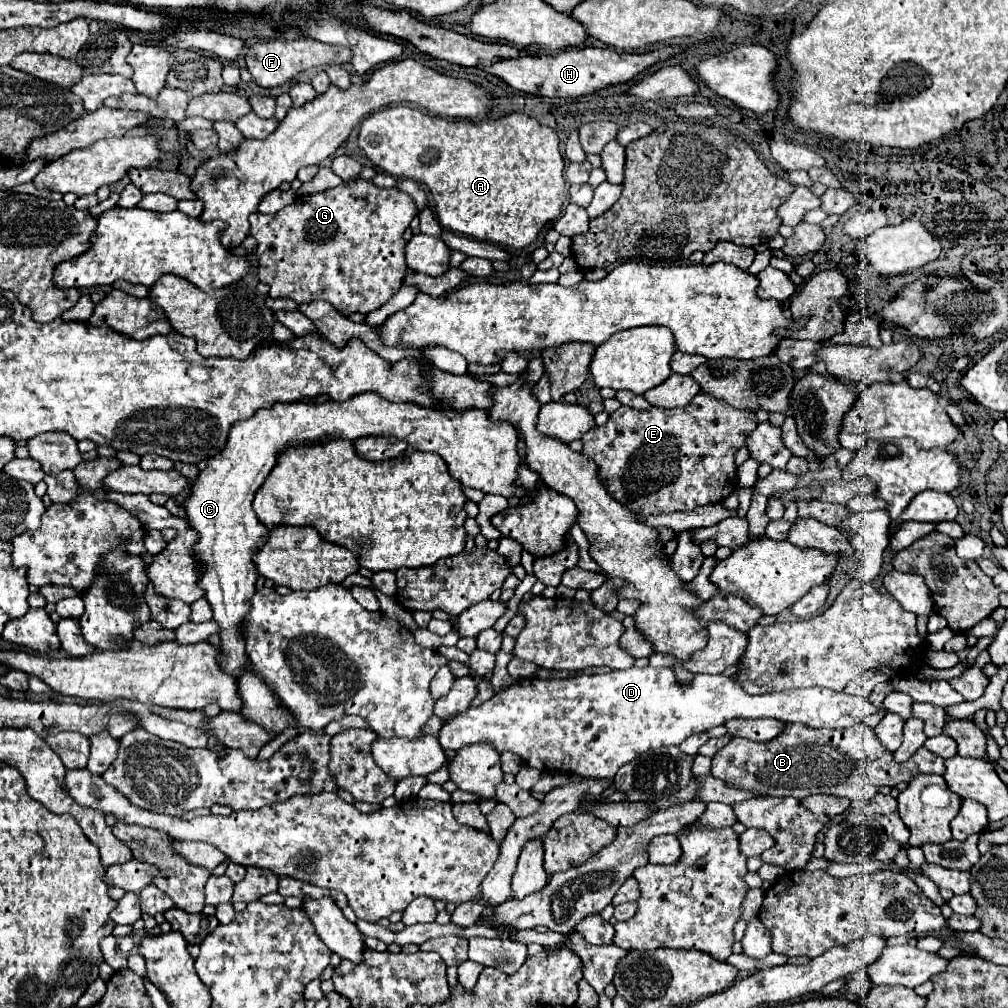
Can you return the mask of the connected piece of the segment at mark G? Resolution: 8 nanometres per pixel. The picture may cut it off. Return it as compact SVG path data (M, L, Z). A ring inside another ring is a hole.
M352 180L352 182L342 182L340 186L336 188L330 188L330 190L324 190L320 194L312 194L312 196L298 196L294 200L294 204L286 206L284 210L272 214L272 216L266 216L266 214L260 214L260 212L254 212L250 216L250 236L256 238L256 256L258 256L258 268L256 268L256 274L258 274L258 280L268 284L270 286L270 296L272 298L292 298L296 300L298 304L308 304L308 302L316 302L316 300L326 300L330 302L340 314L348 316L352 312L360 312L360 314L368 314L376 308L380 308L382 304L386 304L402 286L402 280L404 280L404 274L408 272L408 266L404 262L404 230L408 228L410 220L416 216L416 204L414 200L398 190L398 188L378 188L376 184L372 184L370 180Z

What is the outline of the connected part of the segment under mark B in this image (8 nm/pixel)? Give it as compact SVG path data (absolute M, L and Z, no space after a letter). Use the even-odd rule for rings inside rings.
M864 722L852 726L852 728L842 728L842 730L832 730L832 728L810 728L804 724L784 724L784 730L768 740L768 742L752 742L746 738L732 738L722 750L716 752L712 758L712 776L720 778L722 782L728 782L728 786L740 788L754 792L758 796L794 796L794 798L804 798L812 794L834 794L834 796L844 796L848 800L864 800L868 802L880 786L896 786L900 782L910 782L916 774L944 774L944 760L926 748L916 750L916 754L904 762L898 764L892 758L892 752L884 750L880 746L876 734L872 728L868 728Z

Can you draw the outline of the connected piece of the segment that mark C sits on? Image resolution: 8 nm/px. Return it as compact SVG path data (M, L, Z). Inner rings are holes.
M362 392L352 396L346 402L334 402L328 400L324 404L312 404L312 402L294 402L294 404L274 404L272 408L266 410L258 410L254 416L250 416L248 420L240 420L234 422L234 426L230 426L228 432L228 440L224 444L222 450L218 450L214 456L210 456L206 460L206 468L198 472L198 476L192 480L190 486L190 496L182 502L184 514L188 524L198 532L198 542L194 544L194 552L192 556L198 562L198 586L206 592L206 600L212 606L212 620L220 626L218 634L220 634L220 668L226 674L236 676L238 682L238 696L242 700L242 708L240 708L240 716L248 722L254 722L258 726L262 726L264 730L268 730L270 734L280 736L288 726L294 724L294 714L284 706L284 702L280 702L280 698L276 696L276 692L252 670L252 664L248 662L246 650L244 650L244 618L248 614L248 610L252 608L250 598L256 592L256 566L252 562L252 556L256 554L256 550L260 550L260 546L264 544L264 540L268 538L268 528L256 518L254 510L252 510L252 500L256 490L262 486L262 482L266 480L266 476L272 472L272 468L278 464L278 454L282 454L282 450L294 448L294 446L308 446L308 444L324 444L328 440L358 440L364 436L394 436L402 442L408 442L410 448L418 450L418 452L436 452L444 458L444 462L450 468L452 478L456 478L462 486L468 488L476 488L482 490L484 494L500 494L500 496L522 496L524 490L514 488L514 480L516 480L516 468L520 464L520 456L516 452L516 442L518 442L518 432L514 430L514 426L510 422L494 422L488 418L486 410L438 410L438 408L424 408L412 402L390 402L386 398L382 398L376 392Z

